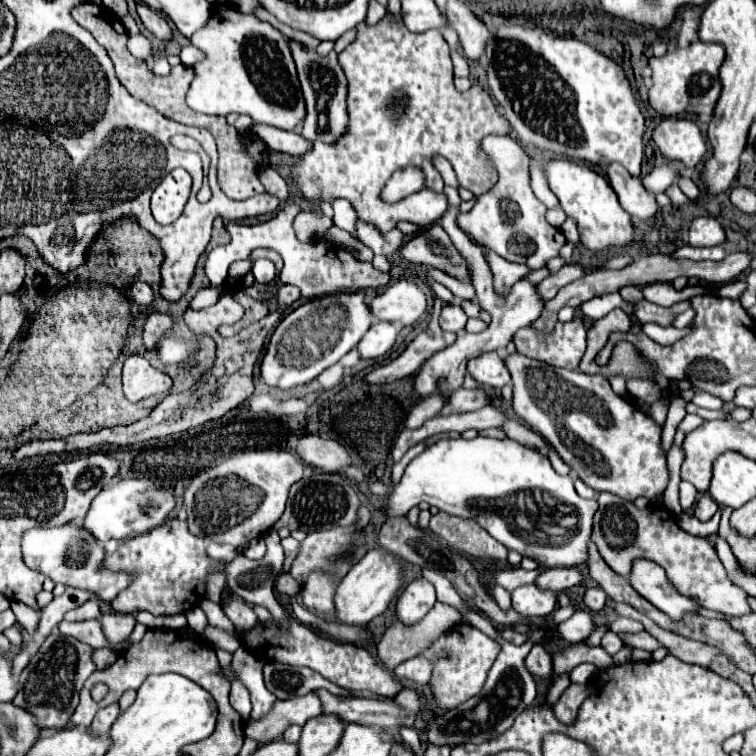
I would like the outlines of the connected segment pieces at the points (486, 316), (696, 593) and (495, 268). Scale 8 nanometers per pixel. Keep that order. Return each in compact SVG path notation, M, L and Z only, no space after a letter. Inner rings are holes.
M463 300L463 302L459 302L459 304L461 304L461 308L465 310L465 314L467 314L469 318L480 318L487 324L490 323L490 314L488 312L485 312L483 309L479 308L477 300L473 300L473 302L467 302L467 300Z
M601 492L599 510L593 518L593 542L597 544L603 560L625 578L629 578L637 558L653 560L665 568L667 578L681 594L695 598L701 606L725 612L729 616L743 616L751 612L747 592L733 584L709 540L695 538L681 530L677 518L665 512L661 506L647 506L645 510L637 510L633 502L617 498L609 492Z
M479 244L479 248L483 250L483 254L487 258L487 264L489 264L491 272L493 272L493 284L495 284L497 294L507 296L511 292L511 286L529 274L527 266L511 264L507 260L503 260L499 254L493 254L491 250L487 250L487 246Z

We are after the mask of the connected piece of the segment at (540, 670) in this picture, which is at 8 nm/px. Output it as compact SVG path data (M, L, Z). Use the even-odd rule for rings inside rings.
M533 644L531 652L525 658L525 668L533 676L551 680L551 676L553 676L553 658L551 658L551 654L547 654L547 650L541 644Z

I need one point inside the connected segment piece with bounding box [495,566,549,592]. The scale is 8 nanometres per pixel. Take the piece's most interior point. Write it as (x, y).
(516, 576)

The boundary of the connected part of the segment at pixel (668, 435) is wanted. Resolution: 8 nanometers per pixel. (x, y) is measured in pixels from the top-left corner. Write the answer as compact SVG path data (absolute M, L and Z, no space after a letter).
M679 396L671 402L669 406L669 414L667 414L667 420L663 424L663 440L667 444L673 444L673 438L675 438L675 430L679 426L679 422L685 418L685 400Z

